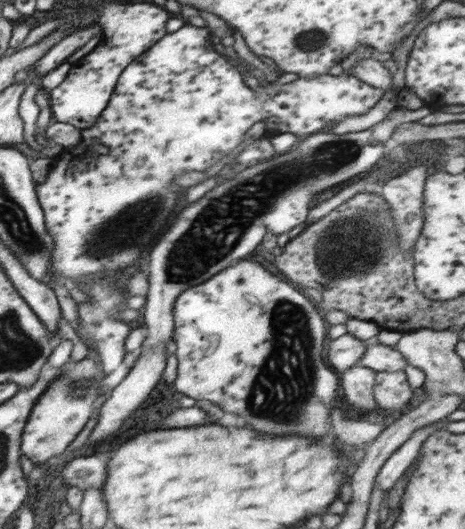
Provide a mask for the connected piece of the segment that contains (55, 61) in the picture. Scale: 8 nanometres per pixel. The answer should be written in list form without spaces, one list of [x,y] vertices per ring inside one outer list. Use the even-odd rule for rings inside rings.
[[[94,24],[87,29],[77,29],[63,42],[59,42],[50,51],[30,69],[32,78],[40,79],[41,76],[46,76],[49,72],[58,68],[61,64],[73,54],[77,49],[87,45],[89,39],[93,39],[95,35],[101,35],[101,26]]]

